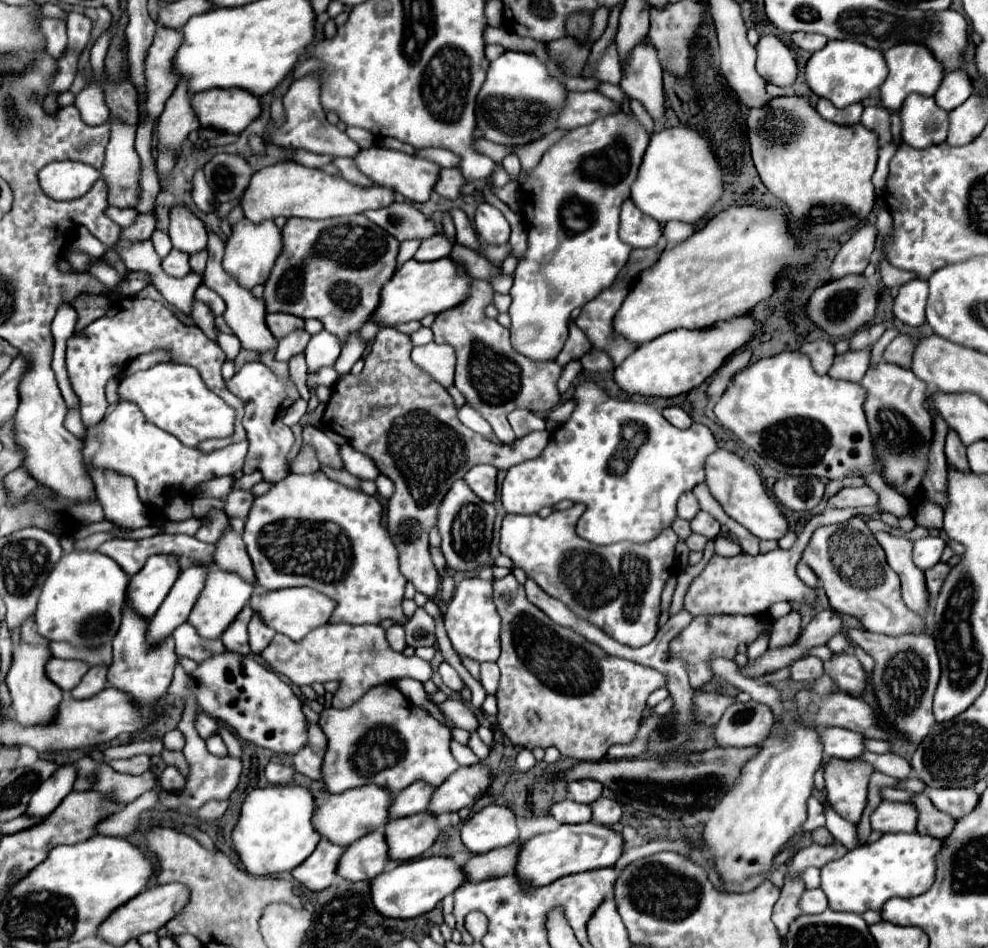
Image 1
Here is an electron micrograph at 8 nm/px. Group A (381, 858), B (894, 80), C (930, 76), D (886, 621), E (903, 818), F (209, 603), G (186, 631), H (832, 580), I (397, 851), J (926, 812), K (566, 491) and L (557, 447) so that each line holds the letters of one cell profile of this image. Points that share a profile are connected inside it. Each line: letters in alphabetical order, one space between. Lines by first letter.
A
B C
D H
E
F
G
I
J
K L

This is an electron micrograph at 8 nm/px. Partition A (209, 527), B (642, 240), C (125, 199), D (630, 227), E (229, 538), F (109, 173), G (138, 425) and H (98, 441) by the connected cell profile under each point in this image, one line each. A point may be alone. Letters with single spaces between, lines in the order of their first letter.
A
B D
C F
E
G H

